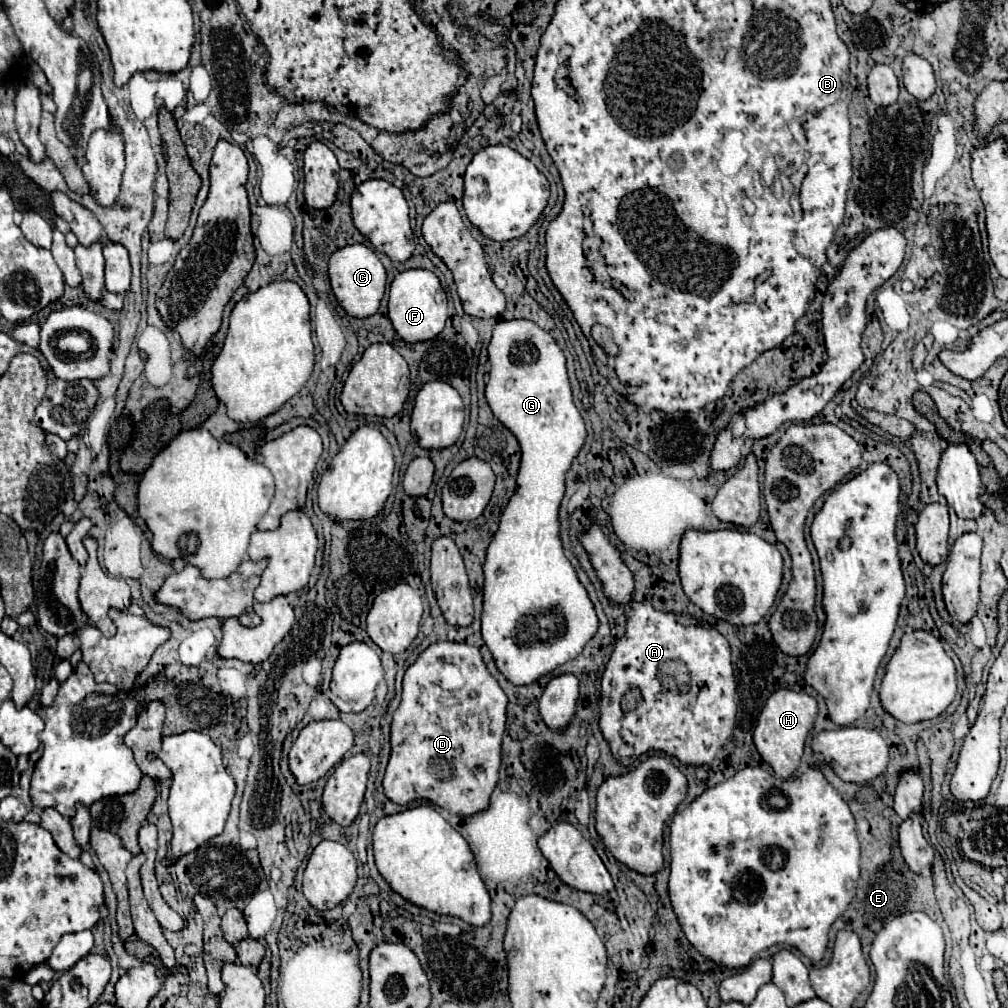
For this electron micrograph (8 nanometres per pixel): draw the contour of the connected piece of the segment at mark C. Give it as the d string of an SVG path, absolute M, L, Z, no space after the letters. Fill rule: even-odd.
M355 243L337 249L329 259L329 279L335 299L351 317L371 317L379 311L387 285L387 273L373 247L365 243Z

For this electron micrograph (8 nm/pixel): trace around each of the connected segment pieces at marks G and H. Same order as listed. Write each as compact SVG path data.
M513 319L513 321L499 321L493 329L493 337L489 343L489 361L491 361L491 371L489 371L489 383L485 387L485 395L487 395L487 403L493 411L493 415L517 437L519 445L521 445L521 467L519 467L519 477L517 477L517 489L513 493L513 497L509 499L501 521L499 521L499 529L493 535L493 541L487 549L487 561L483 565L485 571L485 587L483 587L483 615L481 615L481 629L483 629L483 641L489 647L489 651L495 657L497 669L513 683L513 685L529 685L533 681L537 681L539 677L543 677L545 673L553 671L555 667L567 663L569 659L575 659L581 649L587 645L587 641L597 633L597 613L595 607L589 599L589 593L585 591L585 587L581 585L575 567L571 565L571 561L565 557L563 553L563 543L561 543L561 523L559 523L559 505L561 499L565 495L565 475L573 463L573 459L579 455L579 449L585 443L587 431L585 431L585 421L581 417L581 413L577 411L577 407L573 405L573 395L571 395L571 383L569 383L569 375L567 375L567 365L565 365L565 355L561 351L561 347L555 343L555 339L543 331L539 325L535 323L525 323L525 319Z
M781 689L775 691L765 707L761 709L761 715L757 719L755 731L753 731L753 741L755 747L759 751L759 755L763 757L763 761L767 761L775 775L781 779L789 779L793 775L793 771L797 769L801 755L803 755L803 745L805 739L809 735L809 731L813 729L813 721L817 715L817 701L813 697L809 697L807 693L795 693L789 689Z

